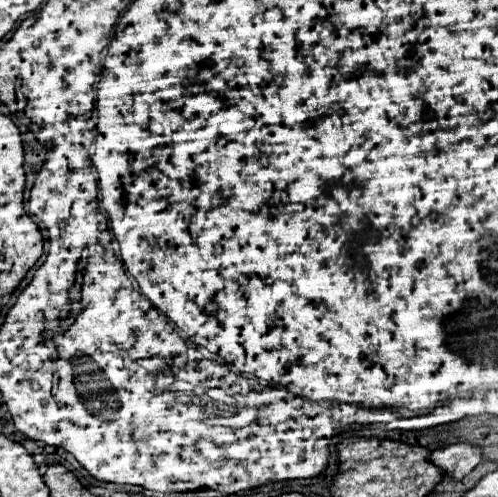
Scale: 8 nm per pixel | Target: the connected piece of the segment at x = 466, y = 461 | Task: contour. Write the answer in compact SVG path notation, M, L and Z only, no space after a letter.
M452 443L442 449L436 449L430 455L430 461L442 467L442 471L452 475L454 479L462 479L482 461L482 449L470 443Z

